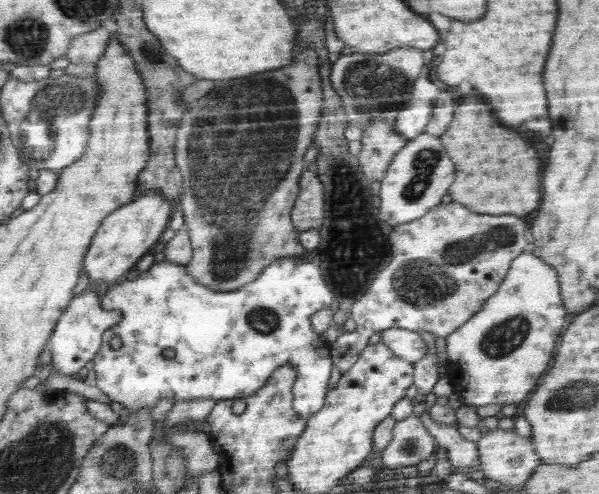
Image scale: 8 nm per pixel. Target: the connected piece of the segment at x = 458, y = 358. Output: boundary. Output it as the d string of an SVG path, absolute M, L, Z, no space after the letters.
M522 253L517 259L513 261L510 271L504 277L504 283L499 286L497 292L486 301L485 307L481 308L469 321L458 328L455 332L450 333L449 336L444 338L444 344L441 349L447 357L448 378L452 383L452 391L459 394L463 403L473 406L474 408L483 407L484 405L493 406L495 403L504 405L515 404L518 405L521 401L529 401L531 394L538 388L543 381L543 376L551 369L552 361L555 361L555 354L558 352L560 341L563 334L567 333L570 328L572 317L568 315L565 302L562 300L562 284L559 281L557 270L551 264L544 262L542 258L537 257L532 253Z

